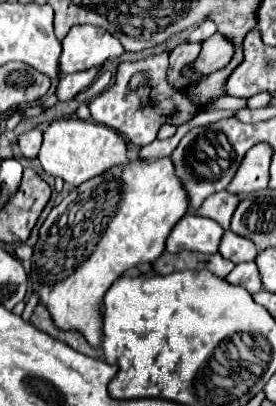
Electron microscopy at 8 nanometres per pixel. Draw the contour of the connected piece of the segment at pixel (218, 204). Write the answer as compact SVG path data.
M219 191L219 193L207 197L197 213L217 221L223 229L229 229L229 221L231 221L233 211L237 209L237 203L239 203L237 195L233 195L229 191Z

